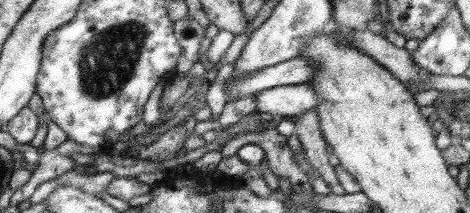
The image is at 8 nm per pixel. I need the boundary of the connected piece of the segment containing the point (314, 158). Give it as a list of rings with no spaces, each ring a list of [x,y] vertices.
[[[315,110],[307,111],[301,116],[297,116],[295,125],[299,143],[302,145],[304,157],[308,159],[308,163],[326,181],[331,193],[345,195],[346,191],[336,176],[335,166],[329,163],[328,143],[325,141],[319,117]]]

